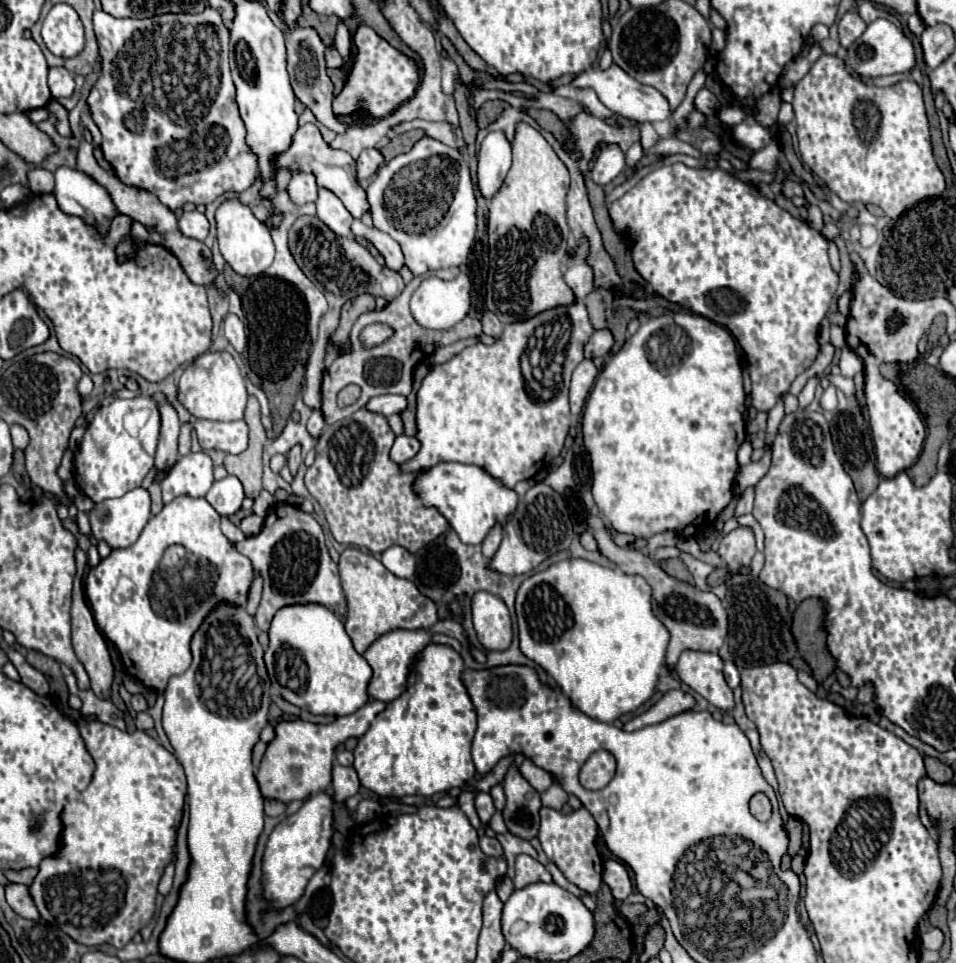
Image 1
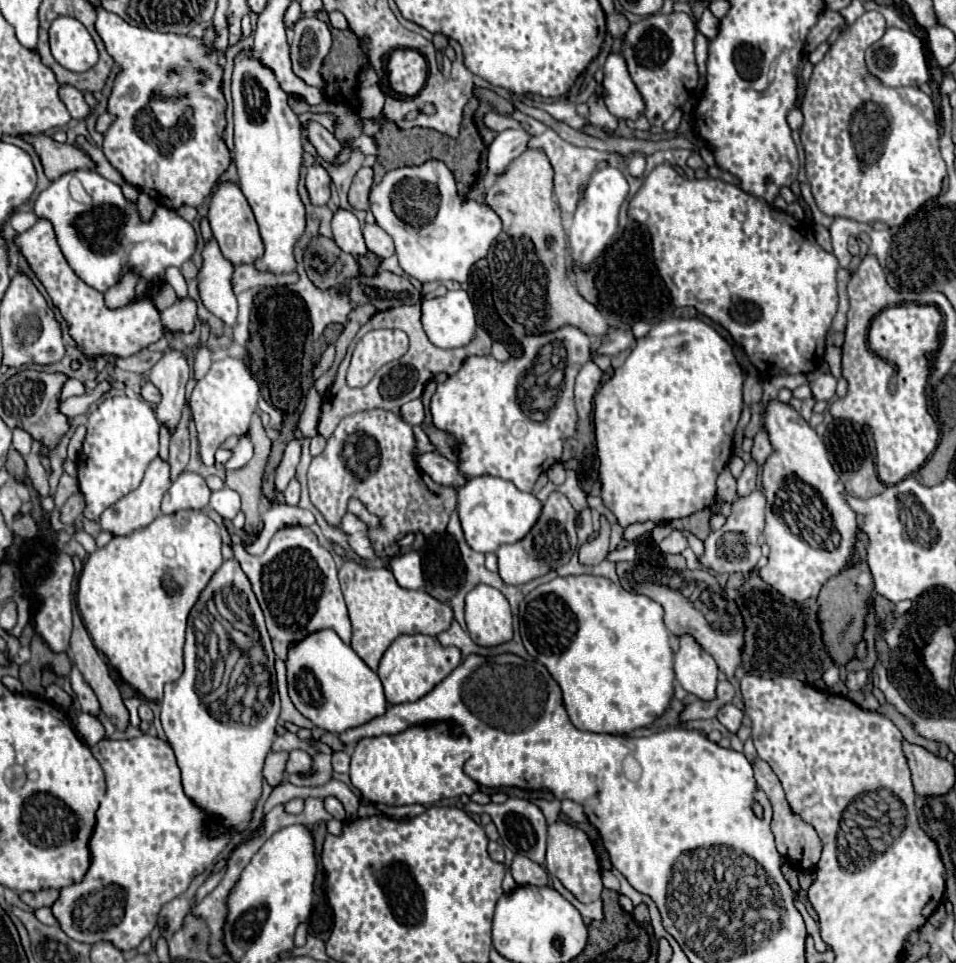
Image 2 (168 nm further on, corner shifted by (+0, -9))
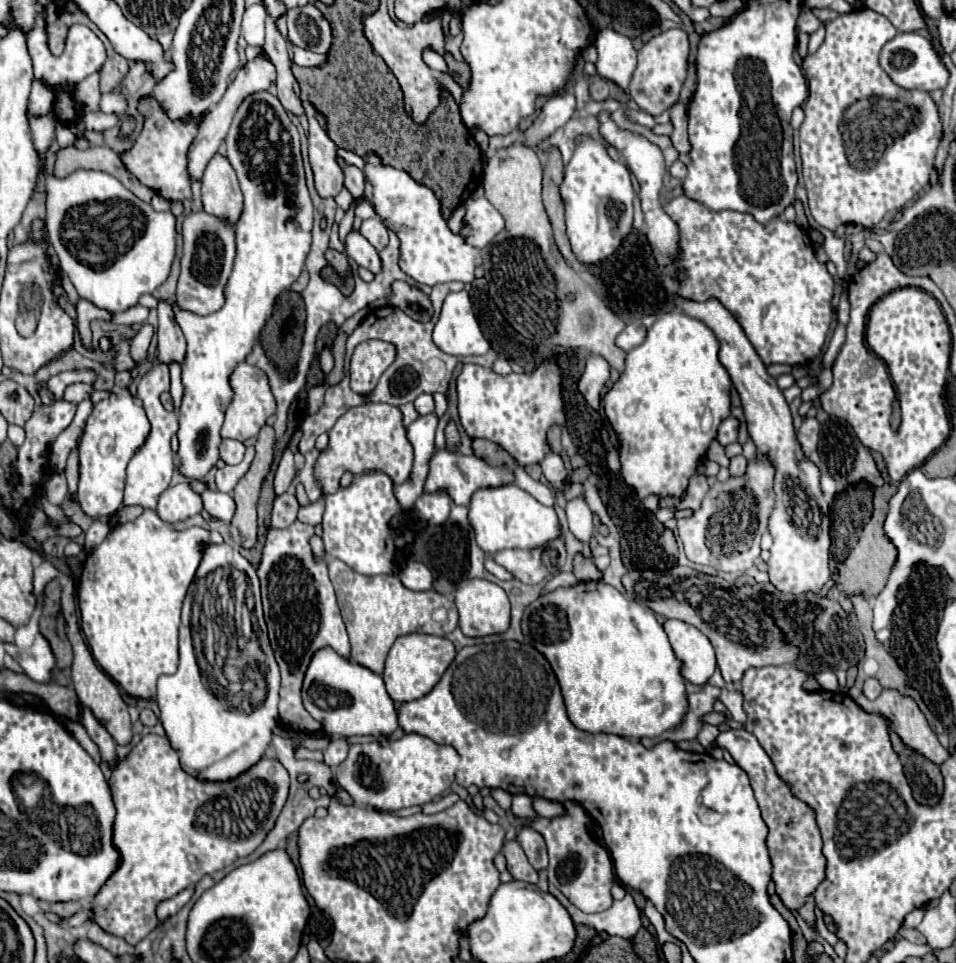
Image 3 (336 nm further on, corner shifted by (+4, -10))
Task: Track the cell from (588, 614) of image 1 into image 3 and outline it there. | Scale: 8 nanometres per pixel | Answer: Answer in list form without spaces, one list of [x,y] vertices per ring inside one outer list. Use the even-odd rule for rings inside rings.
[[[597,580],[597,582],[579,582],[577,586],[571,586],[571,588],[557,588],[555,592],[551,594],[545,594],[545,596],[539,596],[527,610],[525,610],[525,616],[523,616],[523,634],[531,640],[531,644],[549,660],[557,680],[559,680],[559,686],[561,686],[561,692],[563,692],[563,698],[565,698],[565,706],[567,706],[567,716],[569,720],[579,728],[579,730],[585,730],[585,732],[607,732],[607,734],[617,734],[617,736],[625,736],[625,738],[657,738],[659,734],[679,726],[683,722],[683,716],[687,714],[689,710],[689,702],[687,702],[687,692],[685,692],[685,678],[683,678],[683,662],[675,656],[669,640],[667,640],[667,634],[663,630],[663,626],[657,622],[655,614],[637,604],[637,602],[629,602],[619,590],[615,590],[613,586],[605,584],[603,580]]]

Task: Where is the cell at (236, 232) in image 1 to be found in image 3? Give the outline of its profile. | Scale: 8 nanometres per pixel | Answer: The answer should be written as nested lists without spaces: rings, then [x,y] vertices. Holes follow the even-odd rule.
[[[215,154],[201,178],[203,208],[213,216],[225,216],[231,224],[241,216],[241,190],[237,176],[223,154]]]

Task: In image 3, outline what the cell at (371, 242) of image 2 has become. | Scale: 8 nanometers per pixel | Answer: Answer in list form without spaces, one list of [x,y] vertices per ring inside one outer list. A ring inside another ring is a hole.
[[[375,216],[375,218],[369,218],[369,220],[363,220],[359,232],[377,248],[377,250],[383,250],[385,244],[389,242],[387,238],[387,228],[385,224]]]

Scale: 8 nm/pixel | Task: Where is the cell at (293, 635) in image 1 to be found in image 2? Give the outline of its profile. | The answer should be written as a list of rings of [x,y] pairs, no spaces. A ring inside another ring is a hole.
[[[319,629],[305,639],[291,643],[287,649],[287,691],[295,709],[307,717],[315,727],[329,733],[343,733],[345,729],[363,725],[377,715],[383,715],[387,701],[381,681],[361,657],[343,643],[333,629]]]

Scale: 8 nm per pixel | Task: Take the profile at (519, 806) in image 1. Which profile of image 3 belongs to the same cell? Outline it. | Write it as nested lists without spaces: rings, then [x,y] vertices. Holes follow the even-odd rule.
[[[523,826],[521,832],[517,834],[517,840],[521,842],[521,846],[535,870],[547,868],[547,848],[545,848],[545,840],[541,834],[531,830],[529,826]]]

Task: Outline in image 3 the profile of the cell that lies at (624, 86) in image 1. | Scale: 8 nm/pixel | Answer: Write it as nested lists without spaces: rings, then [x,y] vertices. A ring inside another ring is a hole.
[[[605,28],[596,35],[594,45],[598,53],[597,72],[627,90],[637,64],[637,50],[633,48],[631,38]]]

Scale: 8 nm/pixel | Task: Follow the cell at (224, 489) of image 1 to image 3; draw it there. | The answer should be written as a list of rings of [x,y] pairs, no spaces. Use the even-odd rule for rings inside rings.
[[[207,490],[207,492],[201,494],[201,498],[203,498],[205,510],[207,510],[211,516],[215,516],[215,518],[219,518],[219,520],[225,520],[225,522],[229,522],[229,520],[233,518],[233,514],[235,514],[235,502],[233,502],[231,494],[209,492],[209,490]]]

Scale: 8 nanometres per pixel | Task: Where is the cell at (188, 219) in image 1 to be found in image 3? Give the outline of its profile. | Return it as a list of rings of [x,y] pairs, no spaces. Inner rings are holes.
[[[81,170],[73,172],[73,176],[67,178],[55,178],[47,174],[45,180],[45,224],[49,240],[55,248],[57,258],[61,260],[61,270],[69,276],[81,298],[113,314],[125,312],[137,306],[137,300],[143,294],[151,294],[167,280],[171,262],[175,258],[175,216],[171,212],[155,212],[147,202],[139,200],[115,176],[107,172]]]

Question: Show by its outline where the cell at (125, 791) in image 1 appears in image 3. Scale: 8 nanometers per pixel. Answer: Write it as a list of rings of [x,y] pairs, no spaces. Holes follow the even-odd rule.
[[[147,734],[133,748],[127,760],[121,760],[111,774],[111,792],[117,808],[113,826],[113,844],[121,852],[121,868],[105,882],[105,888],[95,896],[93,922],[107,932],[125,938],[129,944],[143,940],[157,924],[155,906],[161,900],[173,898],[181,890],[195,886],[203,876],[231,866],[237,858],[245,858],[265,840],[273,830],[289,794],[289,772],[279,758],[263,756],[255,766],[233,780],[209,782],[187,774],[179,764],[179,752],[171,746],[167,736]]]

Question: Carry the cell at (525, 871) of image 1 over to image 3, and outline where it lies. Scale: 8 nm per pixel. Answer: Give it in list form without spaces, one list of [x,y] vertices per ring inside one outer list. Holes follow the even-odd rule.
[[[517,840],[505,842],[503,854],[507,858],[507,870],[511,872],[511,876],[515,880],[537,884],[537,870],[529,864],[529,860],[527,860],[527,856],[525,856],[525,852]]]

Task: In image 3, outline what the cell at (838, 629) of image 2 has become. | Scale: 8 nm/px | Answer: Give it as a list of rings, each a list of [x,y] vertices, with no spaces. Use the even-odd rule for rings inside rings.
[[[885,484],[881,488],[875,490],[873,496],[873,514],[869,518],[869,522],[863,526],[861,536],[859,536],[859,544],[845,556],[845,560],[841,560],[837,564],[837,574],[833,574],[833,580],[845,586],[847,594],[855,594],[861,592],[867,600],[875,598],[887,584],[889,572],[895,566],[897,560],[897,548],[895,544],[887,538],[887,534],[883,532],[883,522],[887,518],[887,510],[889,510],[889,500],[891,496],[897,492],[897,484]]]

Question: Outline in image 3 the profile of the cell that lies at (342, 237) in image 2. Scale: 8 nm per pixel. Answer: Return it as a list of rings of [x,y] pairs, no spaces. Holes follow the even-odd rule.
[[[353,230],[353,232],[347,236],[345,248],[347,248],[347,254],[349,254],[359,266],[371,270],[373,274],[381,272],[381,258],[379,258],[379,252],[367,242],[365,236],[361,236],[357,230]]]

